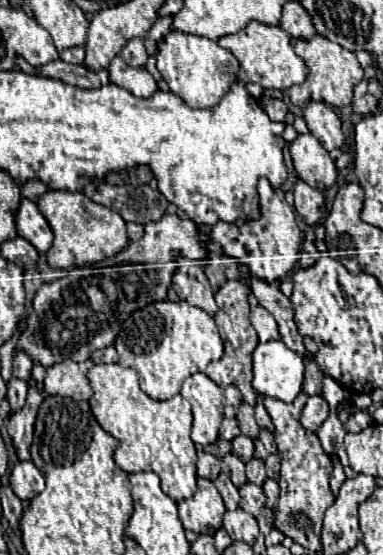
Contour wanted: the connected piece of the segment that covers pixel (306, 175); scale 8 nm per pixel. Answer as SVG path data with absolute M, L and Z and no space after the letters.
M299 134L291 144L289 152L297 176L313 188L327 190L337 180L337 168L329 152L313 134Z

